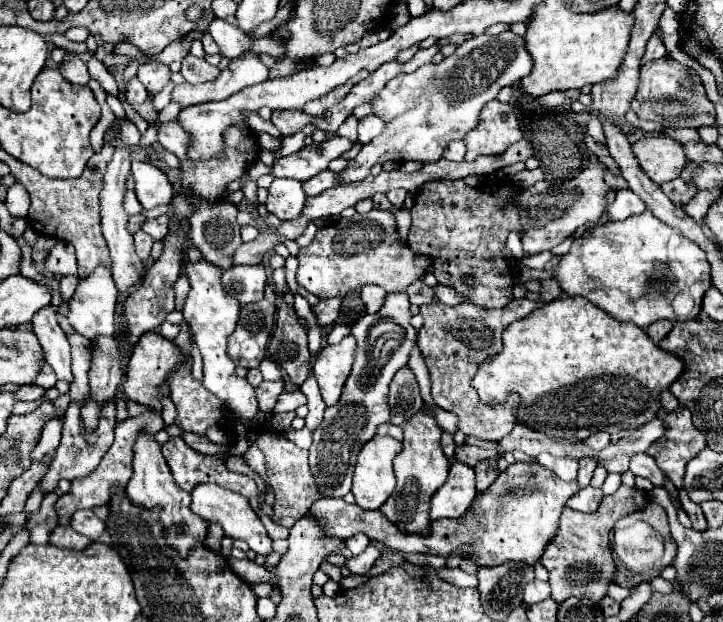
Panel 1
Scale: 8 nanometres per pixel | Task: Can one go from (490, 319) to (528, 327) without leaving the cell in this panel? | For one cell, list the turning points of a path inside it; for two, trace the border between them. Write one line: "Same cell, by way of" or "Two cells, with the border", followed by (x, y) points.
Two cells, with the border (477, 372), (478, 367), (487, 358), (501, 353), (503, 349), (503, 332), (513, 322), (529, 316), (541, 304)

